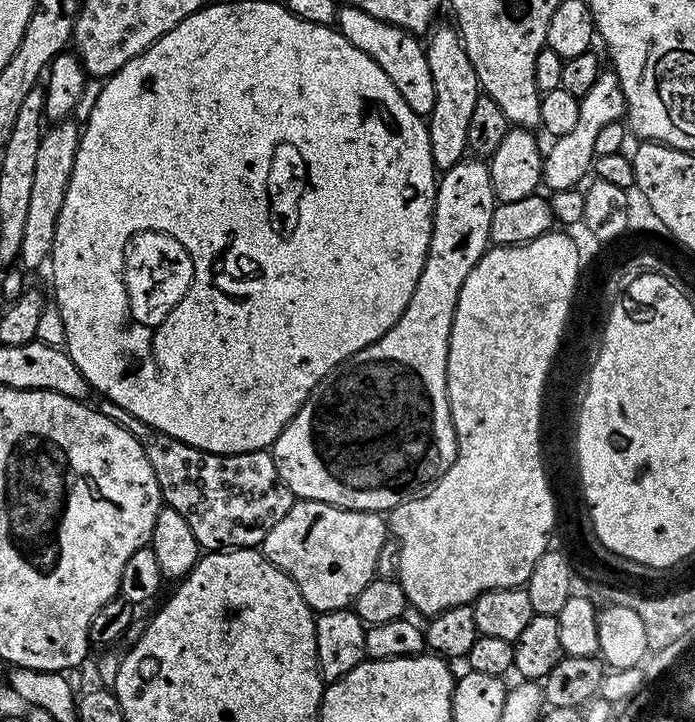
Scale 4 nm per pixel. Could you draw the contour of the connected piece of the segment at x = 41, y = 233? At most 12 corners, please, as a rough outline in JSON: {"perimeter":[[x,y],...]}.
{"perimeter":[[81,125],[40,137],[19,263],[51,255]]}

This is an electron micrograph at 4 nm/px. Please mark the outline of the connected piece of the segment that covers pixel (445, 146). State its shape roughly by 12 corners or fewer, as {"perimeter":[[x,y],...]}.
{"perimeter":[[433,27],[426,51],[434,110],[426,123],[434,166],[468,152],[482,89],[455,27]]}

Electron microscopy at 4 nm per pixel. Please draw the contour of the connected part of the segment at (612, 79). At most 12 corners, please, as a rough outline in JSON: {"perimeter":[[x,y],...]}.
{"perimeter":[[615,71],[580,97],[578,122],[543,153],[543,187],[575,189],[589,175],[594,138],[626,116]]}

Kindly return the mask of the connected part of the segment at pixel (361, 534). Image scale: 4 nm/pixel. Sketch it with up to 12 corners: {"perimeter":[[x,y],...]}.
{"perimeter":[[297,499],[264,557],[313,613],[355,605],[390,528]]}

